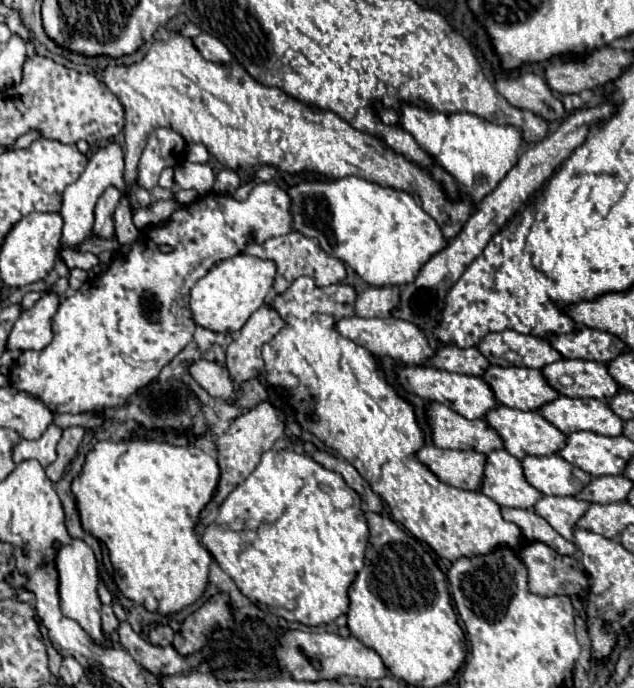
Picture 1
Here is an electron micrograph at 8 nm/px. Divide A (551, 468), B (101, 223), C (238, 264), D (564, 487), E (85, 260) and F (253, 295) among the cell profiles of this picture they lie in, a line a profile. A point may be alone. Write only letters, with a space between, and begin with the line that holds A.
A D
B
C F
E

